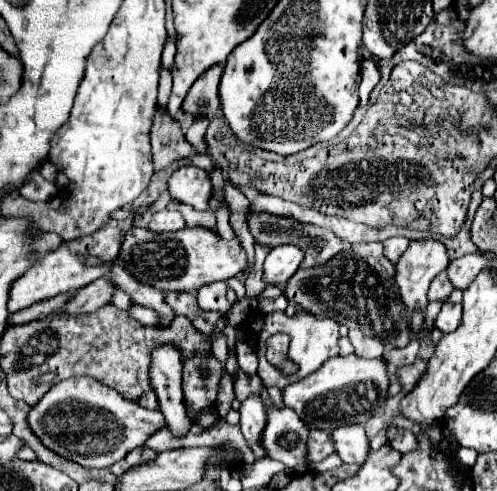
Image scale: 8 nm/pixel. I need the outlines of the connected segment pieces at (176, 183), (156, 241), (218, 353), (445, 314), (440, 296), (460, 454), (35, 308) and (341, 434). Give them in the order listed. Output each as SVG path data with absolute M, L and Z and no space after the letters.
M187 165L177 169L169 179L169 193L173 199L187 203L195 209L209 209L209 197L213 195L207 171Z
M131 227L125 231L119 259L137 281L149 283L163 291L195 293L203 285L227 281L247 269L247 253L239 239L225 241L217 231L205 227L185 227L173 233L153 233L151 229Z
M217 334L212 336L211 349L217 359L219 359L223 365L226 365L228 349L225 336L223 334Z
M445 303L435 319L435 327L439 327L443 333L451 333L461 323L461 303Z
M441 273L433 279L431 287L429 287L429 293L427 293L427 299L433 303L433 301L447 301L449 295L453 293L453 283L449 281L447 273Z
M459 447L457 449L457 453L455 453L455 457L457 457L457 461L463 465L463 467L473 467L475 465L475 459L477 459L477 451L473 451L473 449L465 449L465 447Z
M63 293L63 295L57 295L57 297L51 297L51 299L45 299L45 301L39 301L23 311L17 311L9 317L9 323L25 323L25 321L33 321L33 319L39 319L39 317L45 317L45 315L51 315L55 311L61 311L61 305L65 305L65 301L69 301L69 293Z
M361 425L339 427L331 435L335 441L335 451L339 453L343 463L365 463L365 457L369 455L369 439Z

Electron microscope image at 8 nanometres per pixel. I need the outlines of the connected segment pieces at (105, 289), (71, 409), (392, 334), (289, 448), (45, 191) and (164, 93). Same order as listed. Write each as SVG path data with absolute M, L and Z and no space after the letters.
M101 277L93 283L89 283L87 287L79 289L71 303L65 305L65 313L93 313L97 309L101 309L103 305L111 303L113 299L113 293L117 289L113 289L113 283L107 279L107 277Z
M73 377L51 387L31 409L27 421L45 447L89 469L111 467L129 451L145 445L153 433L169 427L161 411L139 409L135 401L121 397L93 377Z
M381 243L353 245L343 249L327 265L313 269L299 269L285 285L287 299L313 315L331 317L341 325L357 327L365 335L379 339L385 347L407 347L411 331L407 327L407 309L397 297L397 283L393 281L393 263L383 255Z
M264 387L261 399L267 407L267 425L263 431L263 447L267 449L271 459L285 463L287 471L307 469L311 465L307 453L309 441L309 427L293 409L277 409L269 401L267 388Z
M39 169L25 181L25 185L19 190L19 194L30 201L49 201L59 193L55 183L45 180L39 173Z
M161 67L161 79L159 79L158 88L158 105L161 110L167 107L167 99L169 99L169 93L171 93L171 73L167 73L167 69Z

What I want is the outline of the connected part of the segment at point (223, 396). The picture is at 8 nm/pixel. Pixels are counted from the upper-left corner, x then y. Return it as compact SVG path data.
M226 367L224 369L223 377L219 384L219 393L217 398L217 409L220 417L226 417L231 410L231 403L235 399L233 382L229 375L227 375Z

